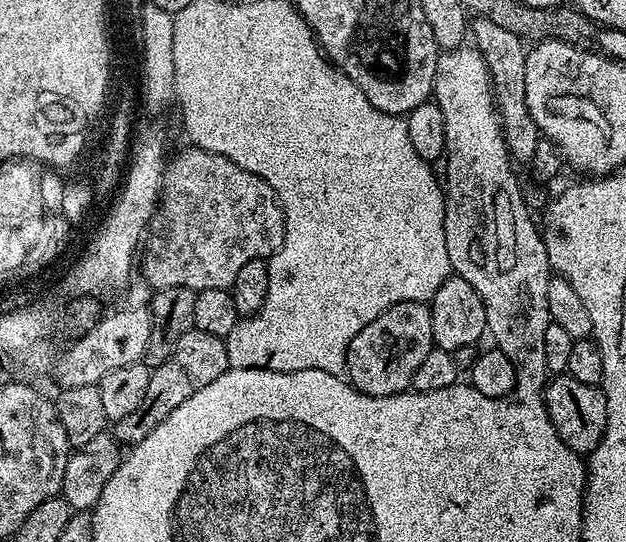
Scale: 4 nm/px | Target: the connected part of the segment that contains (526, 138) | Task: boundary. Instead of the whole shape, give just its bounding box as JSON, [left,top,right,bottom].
[471,18,543,165]

